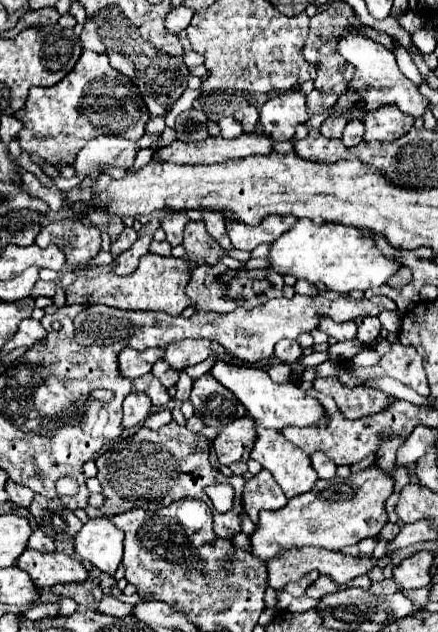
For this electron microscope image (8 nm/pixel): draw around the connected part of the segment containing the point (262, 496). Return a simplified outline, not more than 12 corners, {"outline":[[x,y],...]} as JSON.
{"outline":[[267,469],[245,483],[243,507],[255,523],[261,509],[287,497]]}

